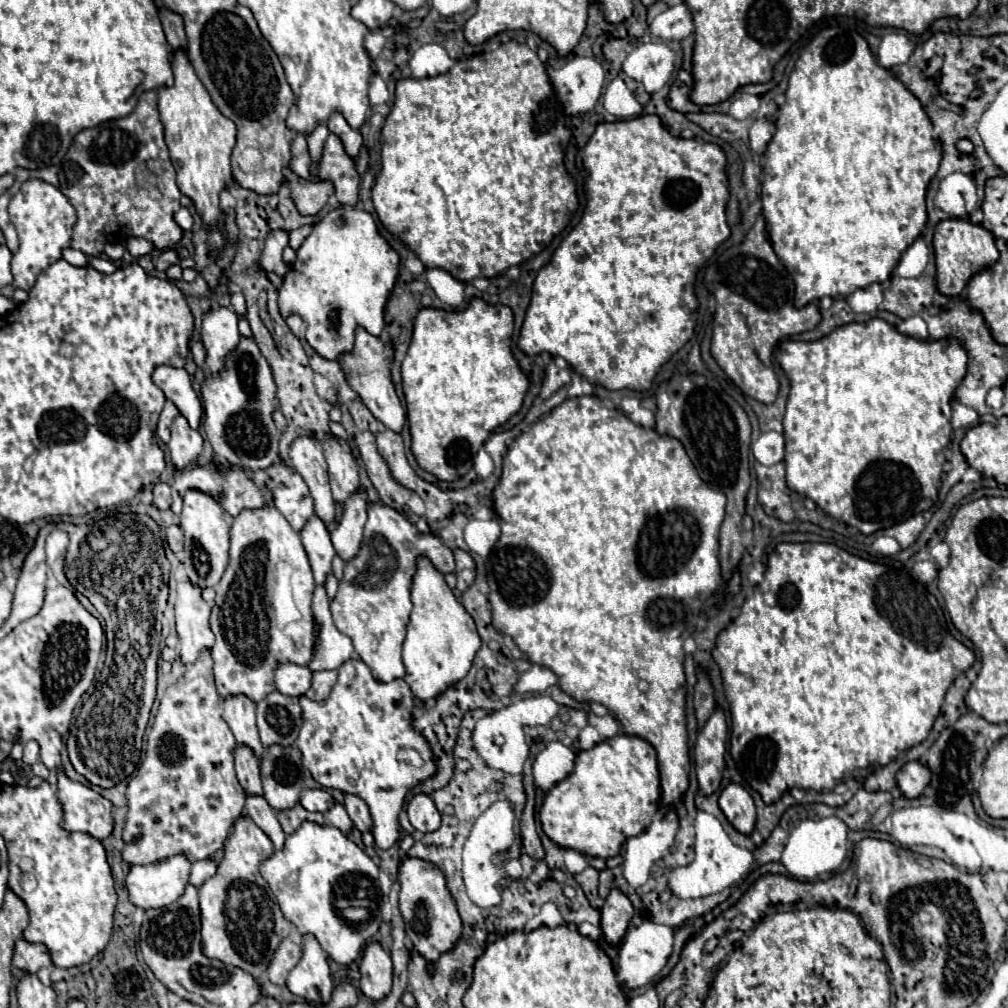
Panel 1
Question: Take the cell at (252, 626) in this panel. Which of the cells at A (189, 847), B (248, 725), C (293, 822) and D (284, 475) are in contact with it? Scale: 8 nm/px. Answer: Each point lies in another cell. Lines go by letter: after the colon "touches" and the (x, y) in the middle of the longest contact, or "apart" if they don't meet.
A: touches (213, 676)
B: touches (240, 695)
C: apart
D: touches (285, 518)

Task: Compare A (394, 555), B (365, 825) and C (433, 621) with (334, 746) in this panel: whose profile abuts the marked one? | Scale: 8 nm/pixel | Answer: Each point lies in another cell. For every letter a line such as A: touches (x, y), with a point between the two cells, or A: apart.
A: touches (372, 673)
B: touches (366, 806)
C: touches (410, 689)

